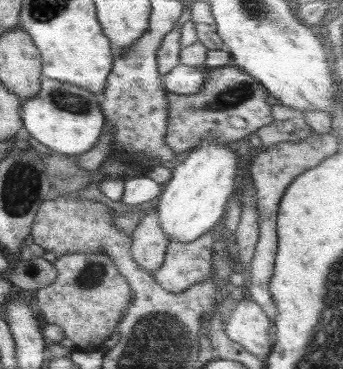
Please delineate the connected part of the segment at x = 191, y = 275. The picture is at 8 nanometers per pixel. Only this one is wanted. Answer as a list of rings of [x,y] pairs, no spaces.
[[[210,232],[192,242],[169,242],[162,266],[153,274],[154,280],[167,293],[178,294],[211,276],[214,237]]]

